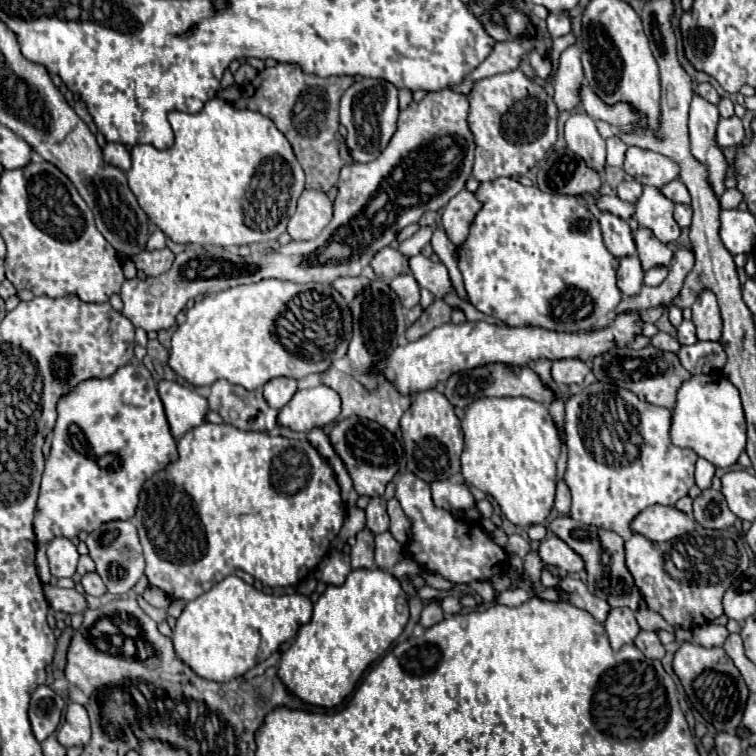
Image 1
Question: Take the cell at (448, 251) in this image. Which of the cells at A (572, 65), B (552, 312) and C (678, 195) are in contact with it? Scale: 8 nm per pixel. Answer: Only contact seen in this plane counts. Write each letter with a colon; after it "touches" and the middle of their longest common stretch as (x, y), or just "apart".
A: apart
B: touches (460, 273)
C: apart

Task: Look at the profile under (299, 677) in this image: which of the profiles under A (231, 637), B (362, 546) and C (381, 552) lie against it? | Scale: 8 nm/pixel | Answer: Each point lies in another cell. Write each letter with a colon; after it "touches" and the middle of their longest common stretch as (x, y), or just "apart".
A: touches (305, 623)
B: touches (364, 568)
C: touches (383, 569)

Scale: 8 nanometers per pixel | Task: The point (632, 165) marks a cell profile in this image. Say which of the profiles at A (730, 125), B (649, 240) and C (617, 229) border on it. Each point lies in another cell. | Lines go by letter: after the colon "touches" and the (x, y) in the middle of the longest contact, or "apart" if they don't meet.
A: apart
B: apart
C: apart

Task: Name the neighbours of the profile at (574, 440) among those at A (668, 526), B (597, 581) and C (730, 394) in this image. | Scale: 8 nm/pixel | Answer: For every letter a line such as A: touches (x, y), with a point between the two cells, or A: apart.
A: touches (647, 507)
B: touches (596, 527)
C: touches (678, 445)

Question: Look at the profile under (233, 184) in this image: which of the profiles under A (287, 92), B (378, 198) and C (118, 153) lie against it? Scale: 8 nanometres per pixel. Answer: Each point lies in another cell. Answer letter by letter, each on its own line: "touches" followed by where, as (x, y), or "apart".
A: touches (281, 133)
B: touches (211, 244)
C: touches (131, 160)

